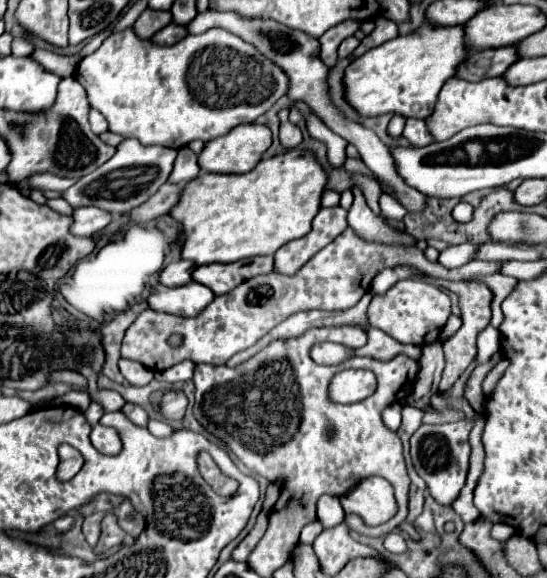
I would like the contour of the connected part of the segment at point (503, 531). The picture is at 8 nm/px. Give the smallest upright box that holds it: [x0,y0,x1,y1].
[491,522,515,542]

